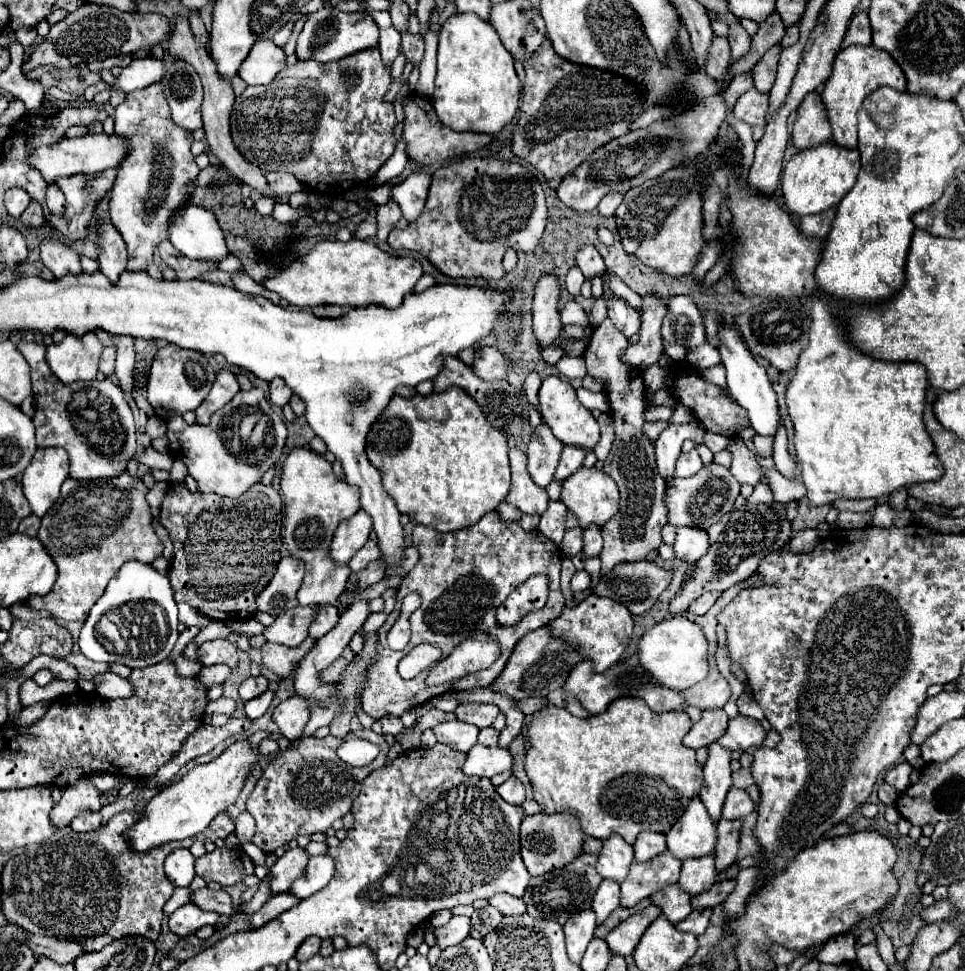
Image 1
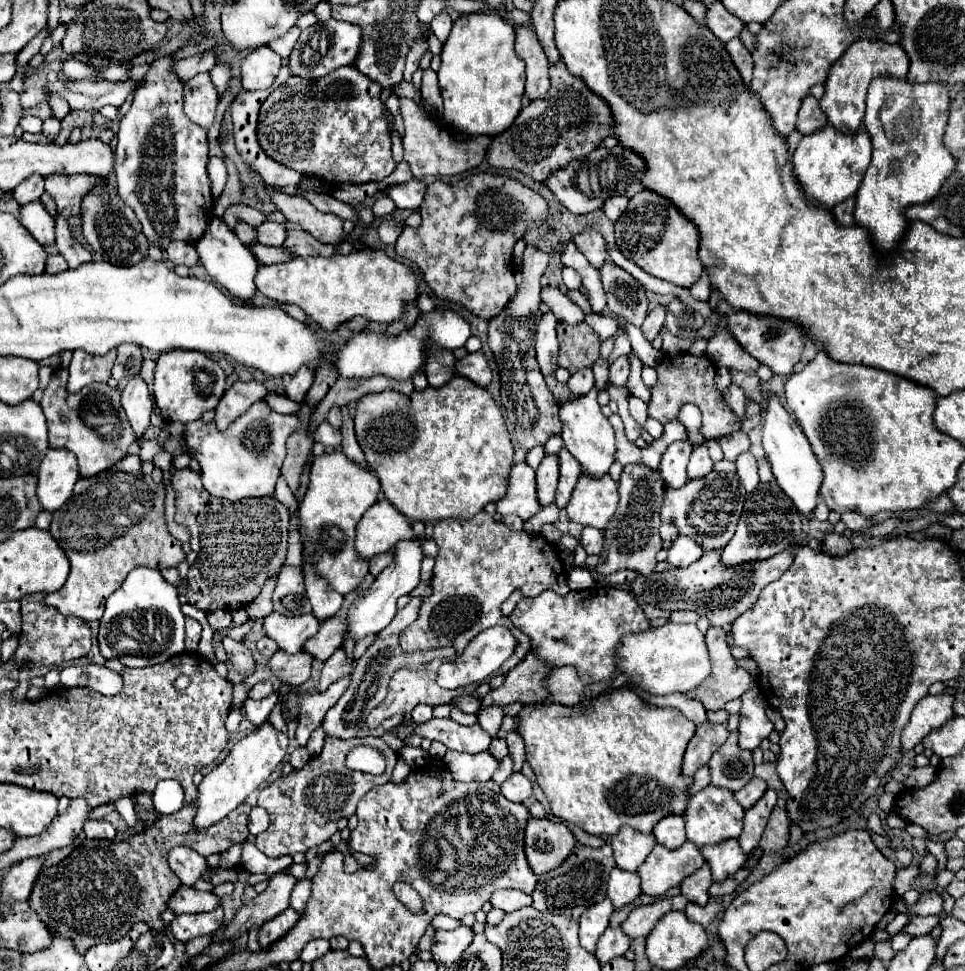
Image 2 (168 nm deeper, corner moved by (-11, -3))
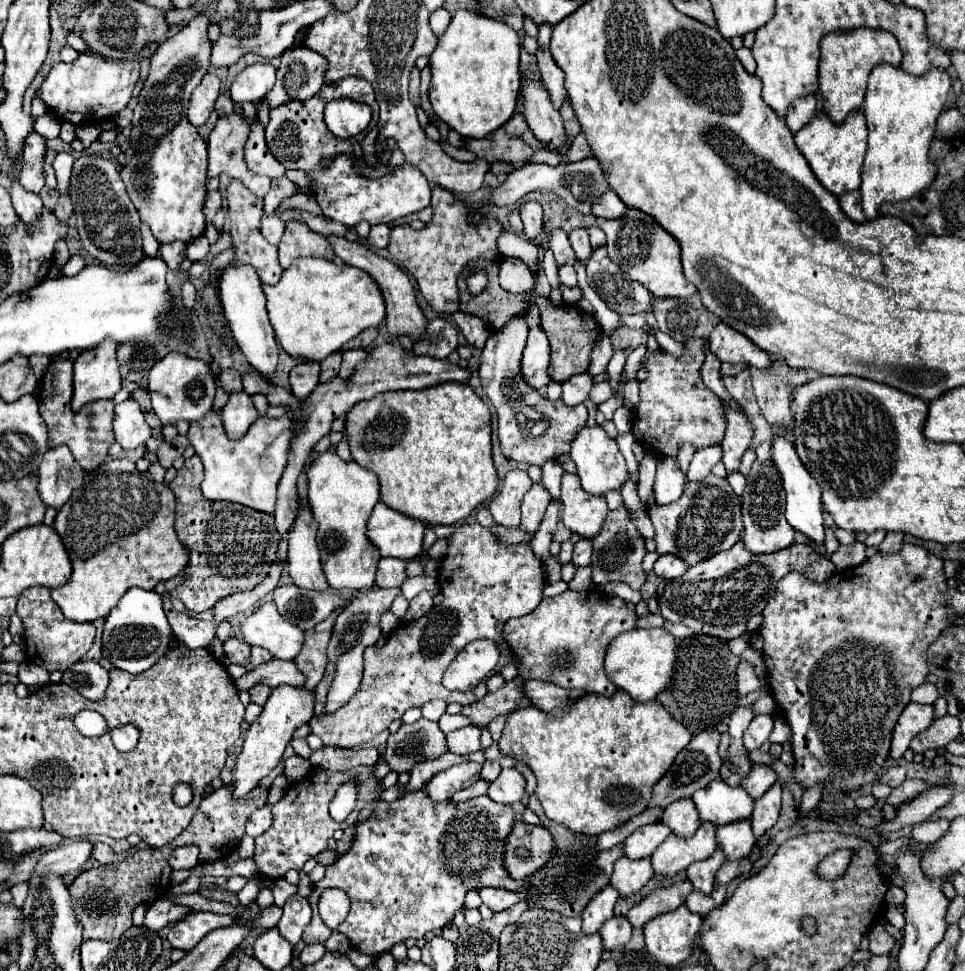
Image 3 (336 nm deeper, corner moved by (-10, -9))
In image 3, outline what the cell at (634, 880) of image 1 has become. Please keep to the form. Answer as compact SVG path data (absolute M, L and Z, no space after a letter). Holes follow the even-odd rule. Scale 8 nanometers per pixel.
M704 822L694 836L678 838L670 834L652 854L652 866L656 874L678 874L692 862L708 858L716 850L716 826Z

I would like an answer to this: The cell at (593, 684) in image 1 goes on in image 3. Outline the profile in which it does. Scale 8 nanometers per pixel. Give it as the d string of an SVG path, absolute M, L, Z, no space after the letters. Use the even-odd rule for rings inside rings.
M526 680L522 684L522 690L524 690L524 696L532 702L532 706L538 706L544 712L560 708L570 700L568 690L564 690L560 686L554 686L552 682Z

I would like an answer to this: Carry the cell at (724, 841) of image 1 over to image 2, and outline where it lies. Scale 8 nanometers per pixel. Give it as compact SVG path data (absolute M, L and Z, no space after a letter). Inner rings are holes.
M767 790L763 794L763 798L759 800L759 804L755 804L753 808L749 808L745 812L745 818L743 818L743 832L739 836L739 846L745 854L749 854L761 840L761 834L763 834L763 828L769 820L769 814L773 810L777 802L777 792L775 790Z

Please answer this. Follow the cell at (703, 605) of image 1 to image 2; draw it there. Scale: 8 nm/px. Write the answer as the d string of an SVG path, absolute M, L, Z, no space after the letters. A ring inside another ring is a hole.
M679 610L679 612L671 612L671 622L697 622L701 616L697 612L691 610Z

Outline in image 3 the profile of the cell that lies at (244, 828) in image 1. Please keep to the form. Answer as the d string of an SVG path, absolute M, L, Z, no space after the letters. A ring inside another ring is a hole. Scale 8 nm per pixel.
M268 806L258 808L258 810L250 816L250 820L246 822L246 834L252 836L252 838L264 834L264 832L270 828L272 818L274 818L274 816L272 816L272 810L270 810Z

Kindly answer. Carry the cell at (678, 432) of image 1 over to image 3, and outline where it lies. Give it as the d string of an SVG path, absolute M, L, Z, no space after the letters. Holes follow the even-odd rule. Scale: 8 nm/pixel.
M660 458L656 480L654 480L654 500L656 504L672 504L684 491L687 482L685 474L680 472L678 462L674 458Z

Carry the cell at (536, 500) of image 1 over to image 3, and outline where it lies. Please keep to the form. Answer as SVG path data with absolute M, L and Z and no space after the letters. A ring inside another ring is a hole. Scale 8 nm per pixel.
M510 470L502 482L500 492L492 498L490 502L490 512L494 516L494 520L500 526L506 528L518 528L520 526L520 502L522 496L530 490L532 480L528 478L528 474L524 470Z

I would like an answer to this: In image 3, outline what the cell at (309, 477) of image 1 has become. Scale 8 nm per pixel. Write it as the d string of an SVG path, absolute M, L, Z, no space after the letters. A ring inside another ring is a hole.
M322 452L308 468L308 502L318 522L318 548L326 580L334 588L370 588L380 552L366 536L368 518L380 500L378 476L354 460L344 462L336 452Z

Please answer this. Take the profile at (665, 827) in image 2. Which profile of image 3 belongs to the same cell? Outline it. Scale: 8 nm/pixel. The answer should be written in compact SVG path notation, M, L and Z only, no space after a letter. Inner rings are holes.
M680 798L664 808L662 822L666 822L672 832L680 838L690 838L700 826L700 816L692 798Z

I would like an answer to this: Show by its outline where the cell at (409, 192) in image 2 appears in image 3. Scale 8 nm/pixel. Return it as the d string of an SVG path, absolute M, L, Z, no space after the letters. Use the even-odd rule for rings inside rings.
M336 154L330 164L308 172L308 176L318 188L314 198L320 204L324 216L346 226L356 226L360 220L366 220L368 224L390 224L398 218L420 212L430 204L430 184L424 174L410 164L398 166L392 174L386 174L378 180L368 180L356 176L352 154Z

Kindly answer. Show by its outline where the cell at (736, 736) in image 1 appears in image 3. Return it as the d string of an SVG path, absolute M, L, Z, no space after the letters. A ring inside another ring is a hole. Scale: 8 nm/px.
M754 716L748 730L744 732L744 748L746 750L760 748L768 740L768 736L772 732L772 726L774 726L772 716Z

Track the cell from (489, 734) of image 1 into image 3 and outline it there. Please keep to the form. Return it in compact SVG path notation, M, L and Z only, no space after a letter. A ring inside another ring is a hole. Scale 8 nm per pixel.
M484 762L482 764L482 772L480 772L480 778L482 780L486 780L486 782L494 782L496 778L498 778L498 774L500 774L500 764L498 762Z

